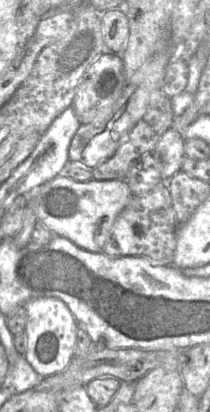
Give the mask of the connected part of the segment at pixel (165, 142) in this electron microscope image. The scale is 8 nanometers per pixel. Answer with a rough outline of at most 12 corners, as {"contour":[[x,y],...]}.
{"contour":[[169,128],[151,152],[163,181],[181,170],[184,138]]}

